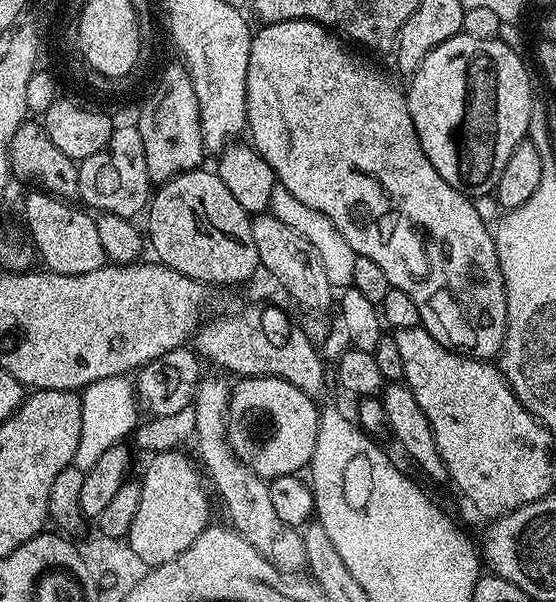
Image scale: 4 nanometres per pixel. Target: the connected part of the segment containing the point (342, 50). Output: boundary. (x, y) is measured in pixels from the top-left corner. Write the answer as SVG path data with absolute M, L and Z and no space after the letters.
M300 18L290 22L270 22L260 28L261 31L253 34L251 60L247 60L247 134L251 145L261 153L263 160L267 160L267 164L271 164L278 183L285 186L287 192L291 192L291 196L298 198L302 204L307 204L307 208L323 212L323 216L327 216L327 220L331 220L331 224L335 224L335 228L343 232L343 240L351 244L357 256L367 256L367 260L379 264L379 268L383 268L384 274L387 275L390 287L407 292L407 296L411 296L415 308L419 308L421 325L428 334L435 336L435 340L443 344L446 350L453 350L465 358L496 359L505 344L507 332L507 292L503 272L499 268L497 243L490 227L489 230L485 227L480 212L473 207L476 206L474 199L451 188L451 184L447 184L447 180L443 180L443 176L435 172L431 160L427 160L427 152L423 152L423 144L419 144L419 136L411 120L408 97L402 91L400 94L385 79L384 72L364 58L364 53L358 52L328 26L320 26L317 22Z

